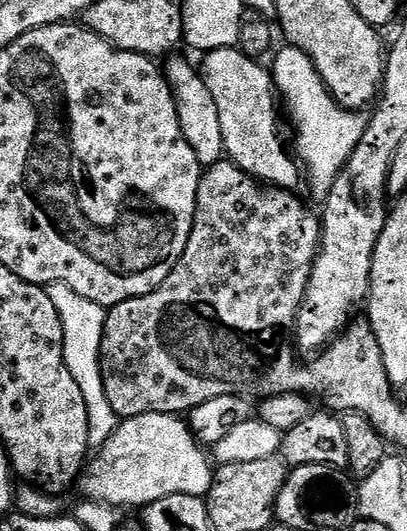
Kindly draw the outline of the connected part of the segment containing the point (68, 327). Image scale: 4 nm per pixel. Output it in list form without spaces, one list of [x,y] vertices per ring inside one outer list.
[[[64,284],[46,285],[49,298],[53,298],[53,306],[57,306],[61,326],[63,327],[63,361],[69,366],[69,374],[81,386],[81,394],[85,394],[85,402],[89,410],[89,442],[92,446],[104,444],[118,426],[120,417],[109,406],[109,398],[105,398],[103,371],[99,365],[99,351],[103,341],[103,327],[107,321],[107,312],[100,304],[89,298],[81,298],[69,286]]]

